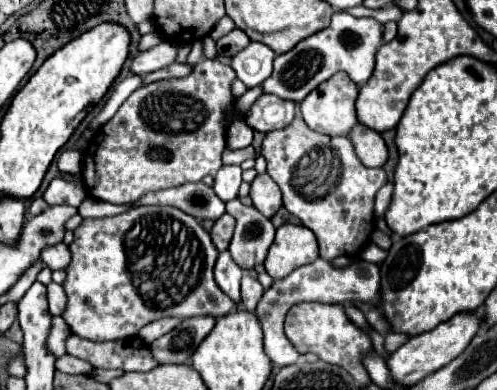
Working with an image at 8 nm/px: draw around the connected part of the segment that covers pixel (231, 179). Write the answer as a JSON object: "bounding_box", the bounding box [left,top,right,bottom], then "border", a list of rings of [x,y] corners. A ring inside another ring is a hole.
{"bounding_box":[213,166,241,202],"border":[[[223,166],[215,176],[213,190],[223,202],[227,202],[227,200],[237,198],[239,186],[241,186],[241,168],[239,166]]]}

